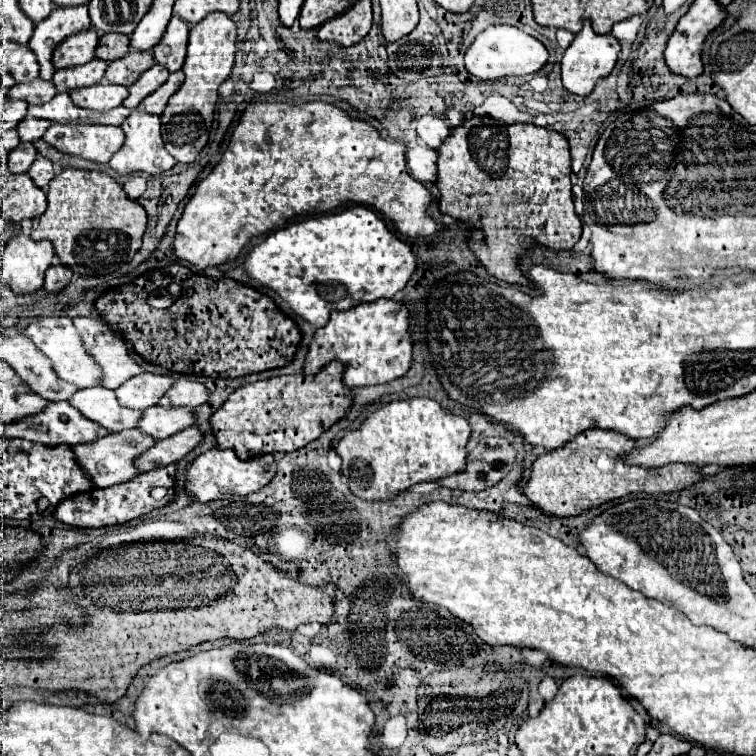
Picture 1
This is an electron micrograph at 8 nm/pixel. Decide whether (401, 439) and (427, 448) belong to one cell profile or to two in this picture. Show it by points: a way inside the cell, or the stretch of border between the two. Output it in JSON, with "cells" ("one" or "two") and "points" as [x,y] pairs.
{"cells":"one","points":[[419,435]]}

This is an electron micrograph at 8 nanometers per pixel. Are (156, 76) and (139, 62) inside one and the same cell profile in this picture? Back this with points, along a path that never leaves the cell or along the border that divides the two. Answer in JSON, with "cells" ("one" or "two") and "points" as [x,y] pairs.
{"cells":"two","points":[[128,87],[132,86],[155,63]]}

